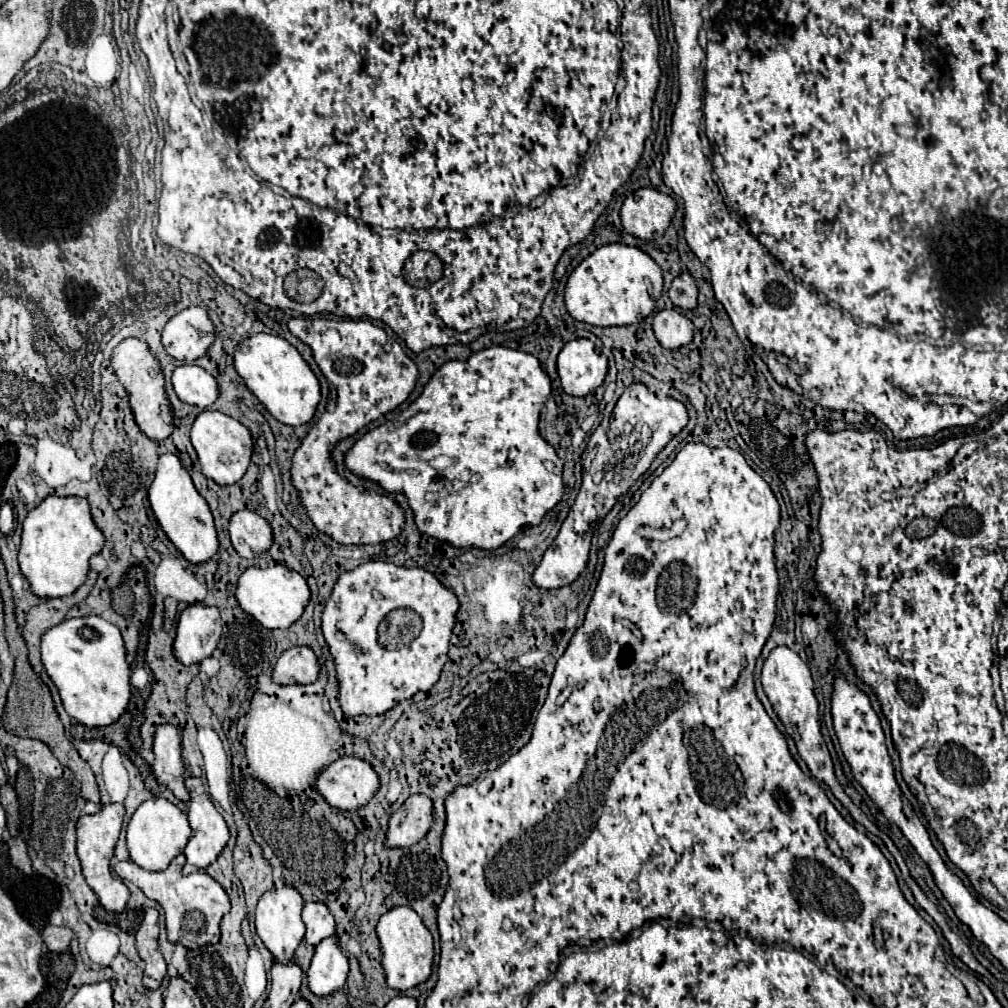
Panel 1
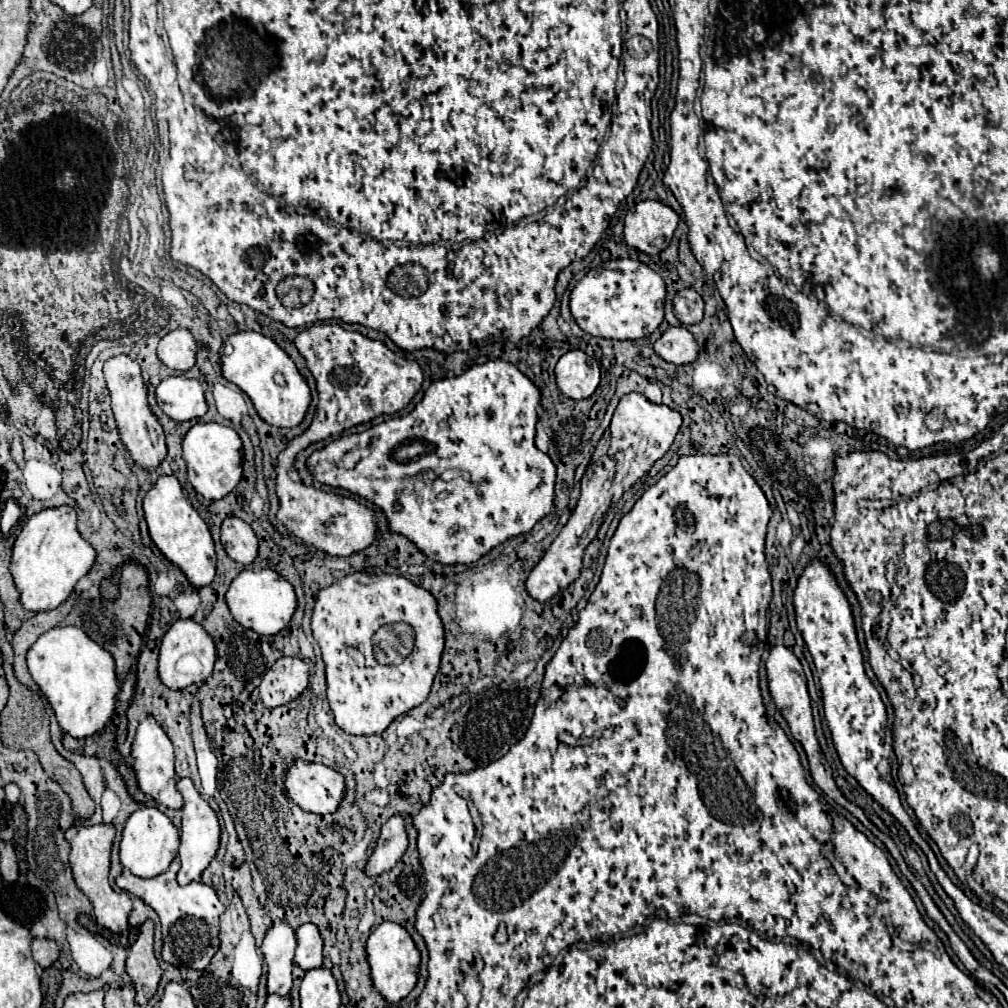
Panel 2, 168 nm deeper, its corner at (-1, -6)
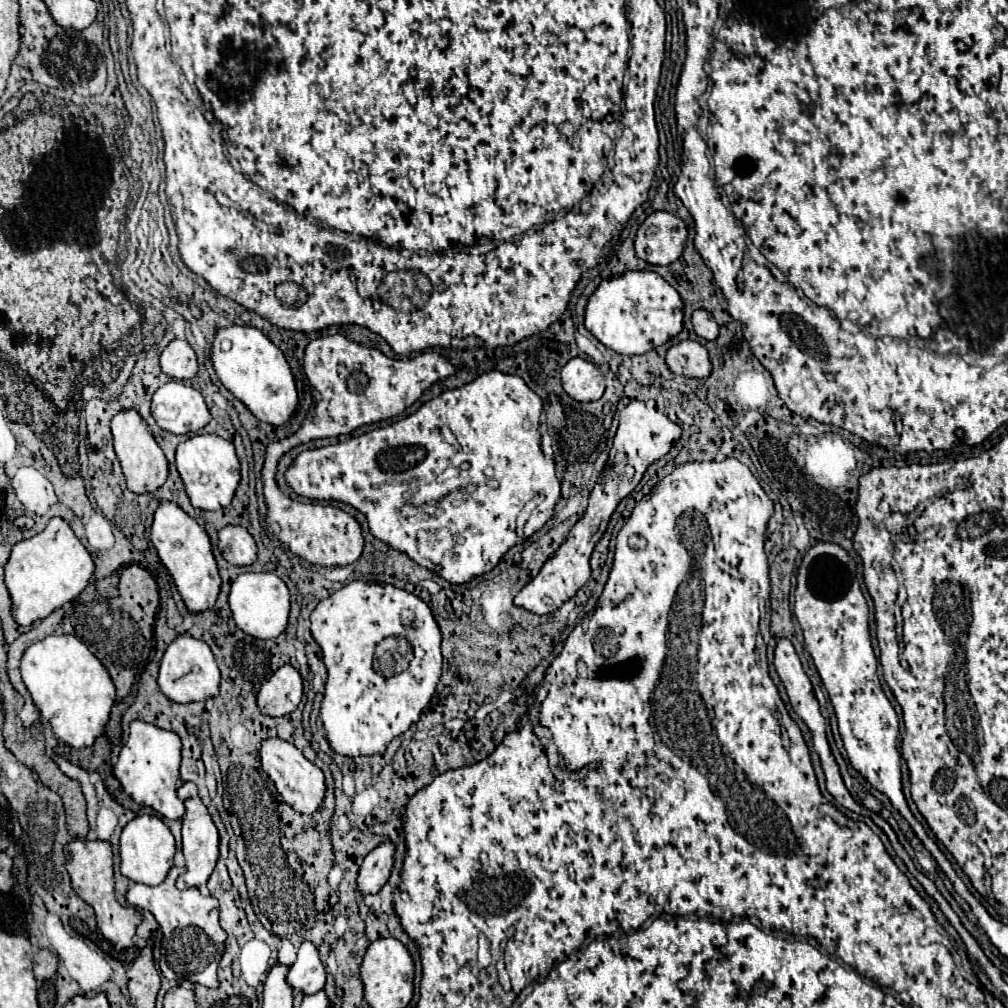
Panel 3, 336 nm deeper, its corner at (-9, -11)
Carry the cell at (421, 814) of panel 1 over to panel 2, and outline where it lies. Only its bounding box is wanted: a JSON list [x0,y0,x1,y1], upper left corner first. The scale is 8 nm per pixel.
[366,814,408,876]

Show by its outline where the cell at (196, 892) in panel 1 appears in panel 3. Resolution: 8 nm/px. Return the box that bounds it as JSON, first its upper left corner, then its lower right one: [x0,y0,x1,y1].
[126,867,226,987]

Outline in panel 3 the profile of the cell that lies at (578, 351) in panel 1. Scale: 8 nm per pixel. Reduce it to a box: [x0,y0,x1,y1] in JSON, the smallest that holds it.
[562,357,604,401]

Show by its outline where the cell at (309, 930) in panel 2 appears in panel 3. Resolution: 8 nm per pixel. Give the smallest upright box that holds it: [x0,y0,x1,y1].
[286,941,326,995]

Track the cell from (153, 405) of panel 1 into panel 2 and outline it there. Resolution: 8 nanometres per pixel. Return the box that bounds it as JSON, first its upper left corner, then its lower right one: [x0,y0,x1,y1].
[104,354,166,468]

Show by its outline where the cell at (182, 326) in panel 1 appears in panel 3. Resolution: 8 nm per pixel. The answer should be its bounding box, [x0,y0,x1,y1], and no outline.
[160,339,198,381]

